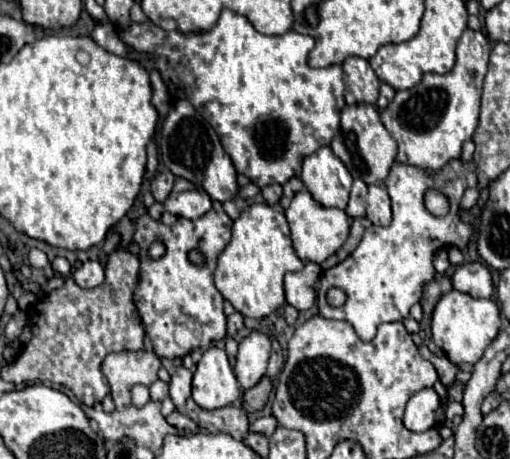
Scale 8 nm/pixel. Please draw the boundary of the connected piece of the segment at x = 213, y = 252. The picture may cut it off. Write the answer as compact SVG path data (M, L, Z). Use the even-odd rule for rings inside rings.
M215 201L213 207L195 221L179 217L173 225L163 225L161 221L151 219L149 215L143 215L137 219L133 239L139 245L141 269L139 269L139 279L135 285L133 299L135 299L135 307L139 311L145 335L149 337L151 349L159 357L175 359L175 357L187 355L187 349L179 347L173 339L173 331L175 331L179 313L193 317L195 321L201 323L201 347L211 347L213 343L225 339L227 327L225 327L225 313L223 313L223 297L213 285L213 269L217 265L219 253L231 241L231 225L233 225L233 221L227 217L227 213L223 211L219 201ZM155 239L163 239L163 243L167 247L167 253L157 261L147 257L147 247ZM193 249L203 253L203 257L205 257L203 265L195 265L189 261L189 253ZM159 299L163 299L163 303L167 303L167 305L161 307L161 303L157 303ZM161 309L173 309L173 311L161 311Z

